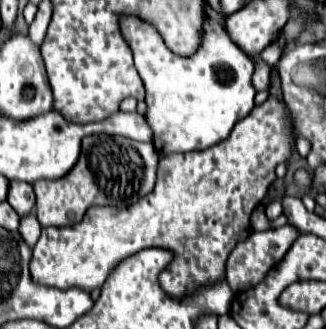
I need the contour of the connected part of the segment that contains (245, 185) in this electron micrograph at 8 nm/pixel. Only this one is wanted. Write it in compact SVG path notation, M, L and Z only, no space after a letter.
M269 96L267 102L261 106L255 106L253 112L235 124L233 132L229 134L227 142L219 142L211 146L211 150L199 150L199 152L187 152L187 154L171 154L161 156L159 168L157 168L157 184L151 194L141 198L137 204L115 210L115 208L103 208L93 206L87 210L83 220L75 226L65 228L43 228L41 238L37 246L33 248L31 258L31 278L35 284L49 286L49 288L73 288L79 286L83 290L93 290L103 286L105 278L115 270L119 262L125 258L137 254L143 248L159 246L175 252L175 260L163 270L161 274L161 286L167 294L175 294L175 298L189 294L199 284L217 282L223 278L225 262L231 254L231 250L237 246L237 242L243 242L243 238L249 238L251 234L251 212L263 202L267 196L269 184L277 178L275 166L285 162L291 154L291 118L289 110L283 102Z

